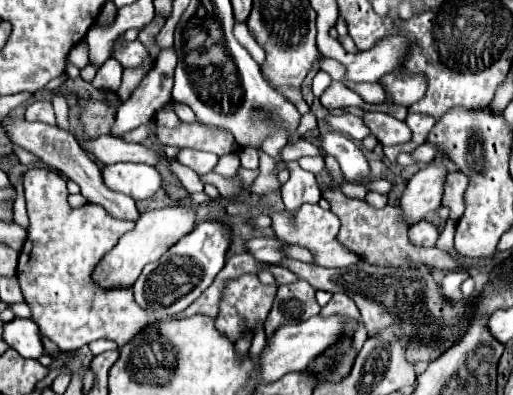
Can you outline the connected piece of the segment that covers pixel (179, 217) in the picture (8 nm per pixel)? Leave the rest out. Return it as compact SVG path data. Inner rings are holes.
M167 207L167 209L155 209L147 211L139 217L135 223L135 229L125 233L119 243L99 261L99 265L93 269L93 283L99 289L125 289L133 287L143 267L151 261L157 261L175 241L179 241L183 235L187 235L195 225L195 213L185 207Z

